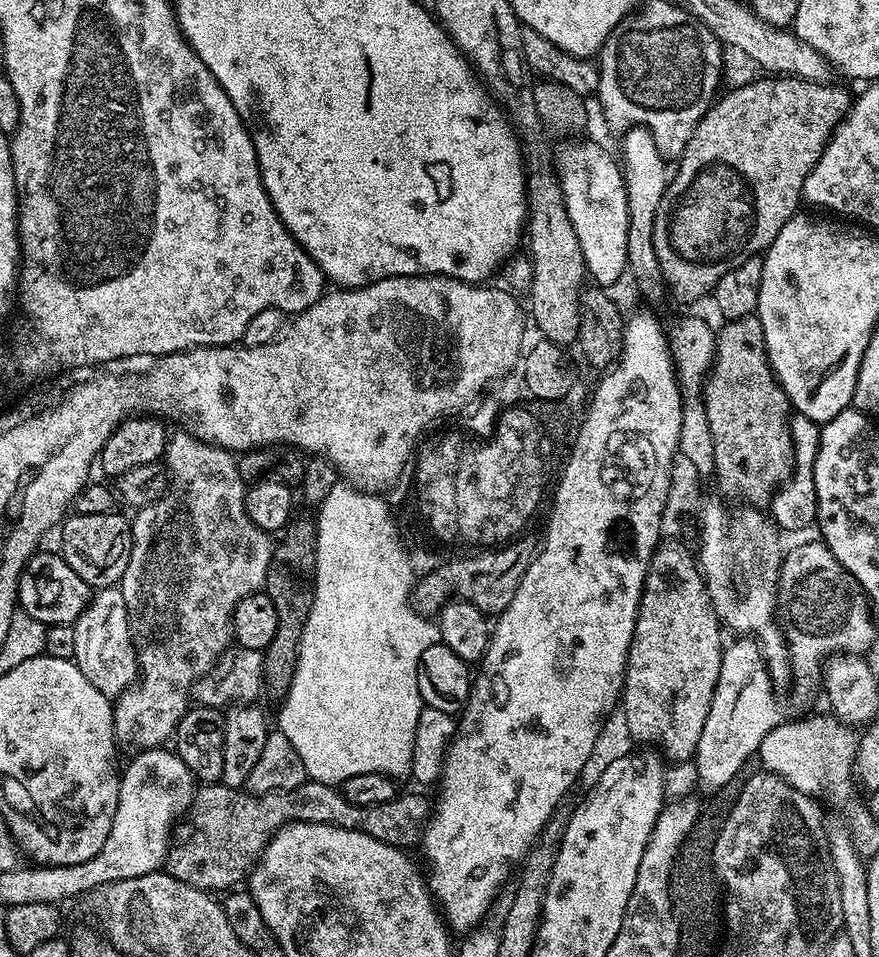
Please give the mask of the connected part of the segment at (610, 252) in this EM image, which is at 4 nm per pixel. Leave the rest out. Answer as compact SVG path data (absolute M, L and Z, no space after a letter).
M568 138L554 148L554 167L556 175L560 177L560 186L566 210L570 214L570 222L574 222L574 234L578 234L578 242L582 246L584 267L587 275L592 276L597 285L609 286L620 280L620 275L625 275L628 267L628 251L626 238L628 237L628 191L624 185L624 174L621 165L604 148L591 144L584 138Z

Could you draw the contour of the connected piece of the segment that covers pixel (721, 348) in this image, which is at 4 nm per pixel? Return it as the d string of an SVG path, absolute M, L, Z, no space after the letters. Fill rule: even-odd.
M759 316L729 320L723 326L716 332L715 360L702 389L714 442L714 480L749 505L764 506L795 470L788 395L772 373Z

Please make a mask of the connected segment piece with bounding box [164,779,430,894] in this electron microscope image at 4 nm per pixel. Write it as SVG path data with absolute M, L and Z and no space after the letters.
M305 780L302 786L285 792L267 792L261 796L239 788L228 788L223 782L197 787L192 807L172 829L168 856L164 868L178 882L203 888L209 894L219 893L219 888L232 890L251 873L272 835L293 820L314 822L339 828L357 828L378 842L386 842L401 850L411 849L411 844L424 835L424 826L430 815L430 800L416 792L398 794L390 802L378 806L354 806L346 802L343 791L331 784Z

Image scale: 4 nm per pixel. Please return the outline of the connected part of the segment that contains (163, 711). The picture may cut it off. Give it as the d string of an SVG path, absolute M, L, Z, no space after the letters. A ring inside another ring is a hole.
M176 430L168 437L162 460L170 477L168 490L131 517L132 549L118 585L126 602L138 675L135 684L115 697L112 733L121 749L132 748L133 753L167 745L173 739L178 722L190 707L193 686L233 643L232 615L238 602L263 589L274 547L273 537L254 526L246 514L246 481L240 477L233 453Z

